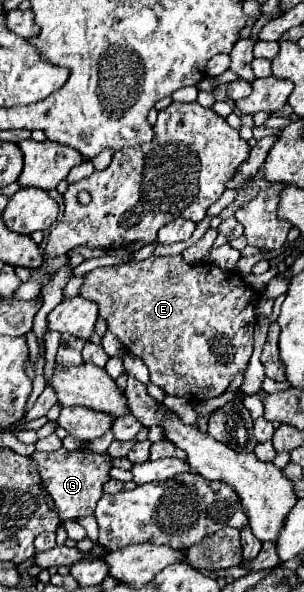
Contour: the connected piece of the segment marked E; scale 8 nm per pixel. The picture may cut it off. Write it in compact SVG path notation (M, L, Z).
M150 256L144 262L128 262L128 264L118 264L118 266L102 266L102 268L94 268L92 272L84 274L84 282L80 286L80 296L86 300L92 300L98 304L100 308L100 318L104 318L108 322L108 330L112 334L118 336L118 340L126 346L128 352L132 352L134 356L142 358L142 362L148 366L150 370L150 382L164 388L166 394L172 396L180 396L186 400L194 400L194 402L202 402L208 398L216 398L220 396L232 382L232 378L246 370L248 360L252 356L252 348L254 348L254 322L256 322L256 304L260 300L260 294L256 296L254 290L246 288L242 284L242 276L234 270L234 272L226 272L214 264L198 264L198 266L190 266L184 262L182 256Z

